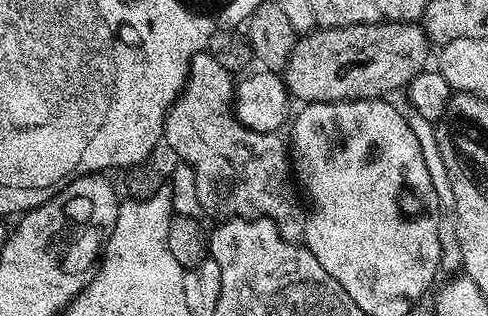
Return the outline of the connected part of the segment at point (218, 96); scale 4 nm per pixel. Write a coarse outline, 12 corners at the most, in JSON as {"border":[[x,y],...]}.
{"border":[[196,54],[164,144],[219,221],[306,235],[287,141],[245,128],[235,77]]}

